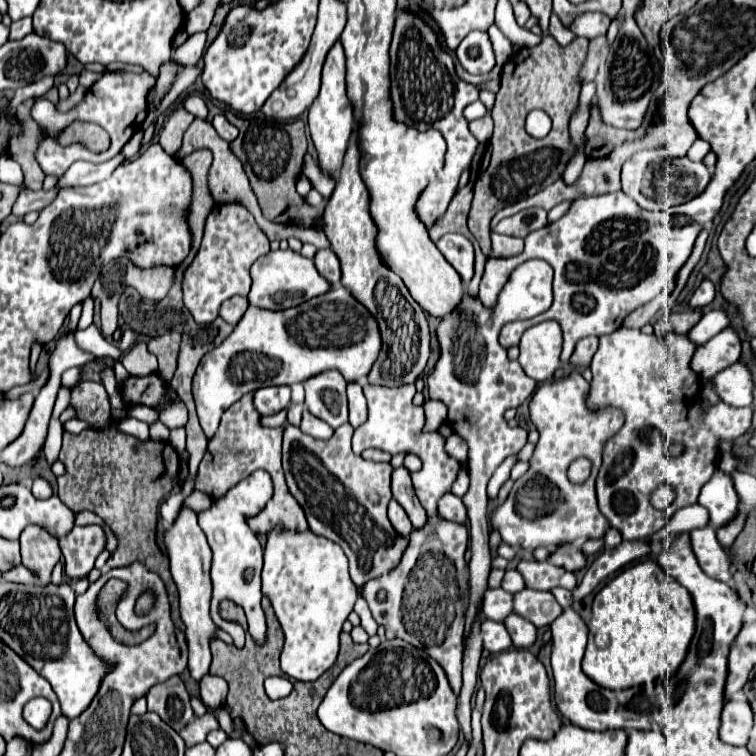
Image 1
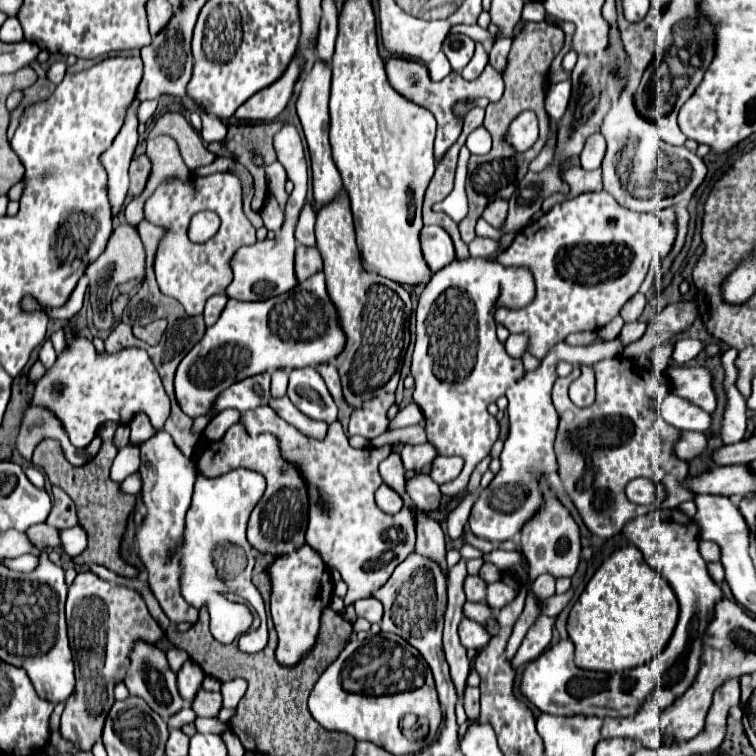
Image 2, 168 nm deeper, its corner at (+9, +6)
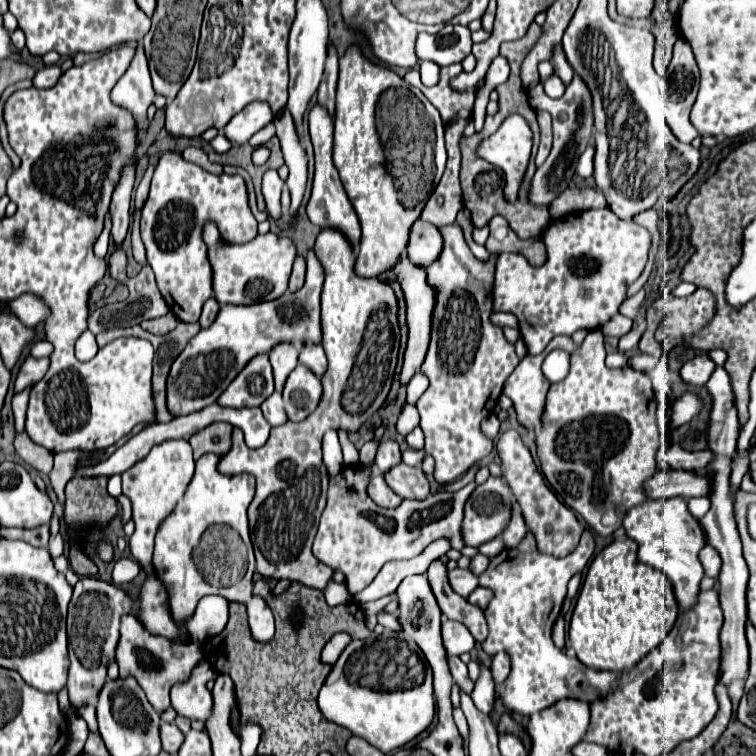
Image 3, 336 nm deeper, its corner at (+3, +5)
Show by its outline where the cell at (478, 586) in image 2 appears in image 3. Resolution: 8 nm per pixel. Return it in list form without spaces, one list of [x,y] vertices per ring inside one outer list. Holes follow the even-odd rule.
[[[455,568],[449,572],[449,584],[453,584],[453,590],[465,598],[469,598],[469,592],[477,588],[477,576],[469,570]]]

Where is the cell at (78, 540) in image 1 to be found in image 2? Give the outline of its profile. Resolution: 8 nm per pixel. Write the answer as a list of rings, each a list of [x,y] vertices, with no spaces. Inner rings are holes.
[[[39,523],[39,525],[33,525],[25,531],[27,539],[37,547],[37,549],[47,549],[47,547],[57,547],[61,545],[59,541],[59,535],[57,535],[57,529],[47,525],[47,523]]]

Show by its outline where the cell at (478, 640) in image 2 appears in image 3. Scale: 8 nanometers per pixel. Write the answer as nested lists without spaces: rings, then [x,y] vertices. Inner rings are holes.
[[[443,618],[443,644],[447,654],[461,656],[463,652],[471,652],[477,642],[473,640],[473,634],[469,632],[469,628],[465,628],[465,624]]]

